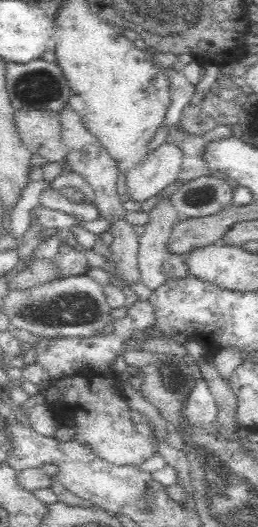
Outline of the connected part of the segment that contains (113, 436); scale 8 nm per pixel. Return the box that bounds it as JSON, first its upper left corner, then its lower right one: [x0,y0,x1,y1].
[33,300,156,466]

